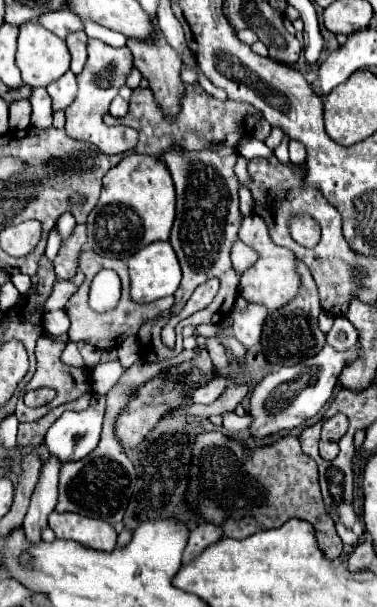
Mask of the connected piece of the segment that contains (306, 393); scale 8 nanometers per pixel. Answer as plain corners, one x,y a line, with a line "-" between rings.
324,345
316,357
268,373
268,377
264,377
264,381
260,381
250,391
250,409
248,409
248,413
252,415
250,435
254,439
264,439
272,433
280,433
284,429
294,429
298,425
304,425
306,419
316,417
330,399
344,363
356,357
356,349
358,345
354,345
350,351
340,353
334,351
330,345

